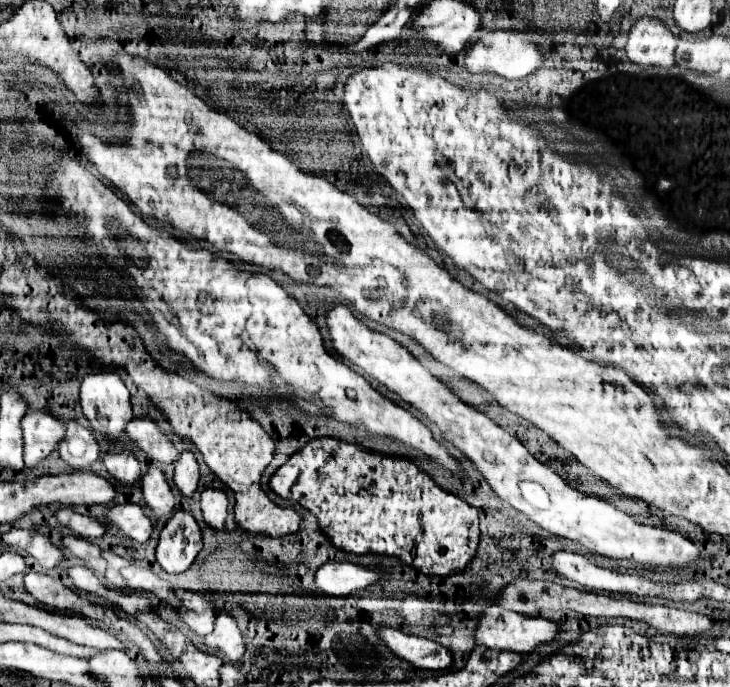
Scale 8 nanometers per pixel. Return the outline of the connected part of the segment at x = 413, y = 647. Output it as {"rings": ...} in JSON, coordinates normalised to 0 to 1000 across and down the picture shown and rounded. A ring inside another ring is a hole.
{"rings":[[[519,914],[519,926],[533,943],[549,958],[563,964],[571,972],[579,975],[615,975],[621,969],[621,949],[593,932],[585,929],[571,929],[571,926],[558,926],[549,917],[541,914]]]}

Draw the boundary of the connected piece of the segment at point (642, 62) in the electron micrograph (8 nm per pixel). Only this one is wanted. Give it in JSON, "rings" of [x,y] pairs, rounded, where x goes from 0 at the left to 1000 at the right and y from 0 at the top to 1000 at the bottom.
{"rings":[[[878,26],[862,47],[862,61],[856,67],[859,84],[878,96],[881,102],[892,96],[922,96],[922,76],[927,55],[903,29]]]}

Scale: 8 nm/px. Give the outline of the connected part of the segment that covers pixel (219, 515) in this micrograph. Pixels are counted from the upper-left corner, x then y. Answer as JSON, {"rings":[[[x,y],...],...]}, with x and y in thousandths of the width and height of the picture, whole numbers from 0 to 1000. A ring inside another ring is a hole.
{"rings":[[[281,710],[275,716],[275,742],[286,766],[305,766],[311,751],[311,719],[303,710]]]}

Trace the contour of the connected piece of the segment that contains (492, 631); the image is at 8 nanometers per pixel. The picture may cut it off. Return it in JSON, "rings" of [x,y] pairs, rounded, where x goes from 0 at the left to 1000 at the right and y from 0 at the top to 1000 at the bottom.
{"rings":[[[670,879],[667,888],[662,891],[662,897],[656,900],[656,911],[651,920],[651,929],[656,937],[664,937],[670,943],[686,943],[686,946],[700,946],[700,949],[711,949],[711,952],[727,952],[741,940],[749,940],[760,932],[766,920],[766,911],[755,902],[747,900],[722,900],[716,894],[684,885],[678,879]]]}

